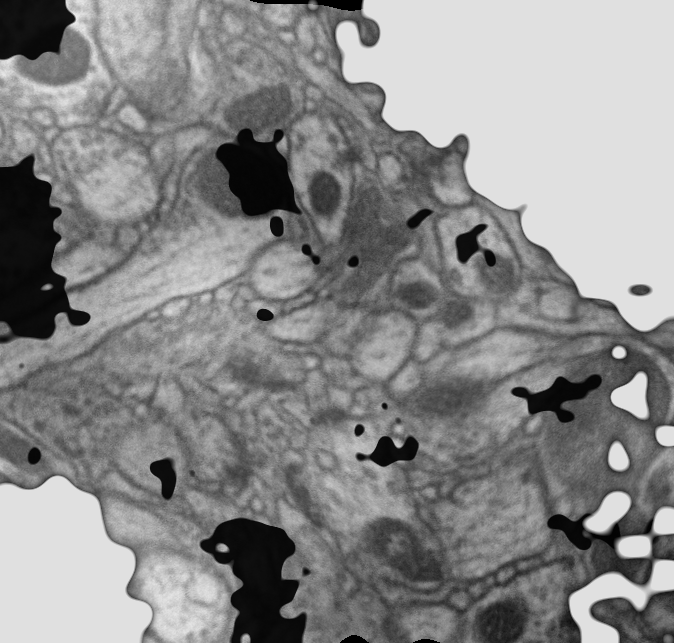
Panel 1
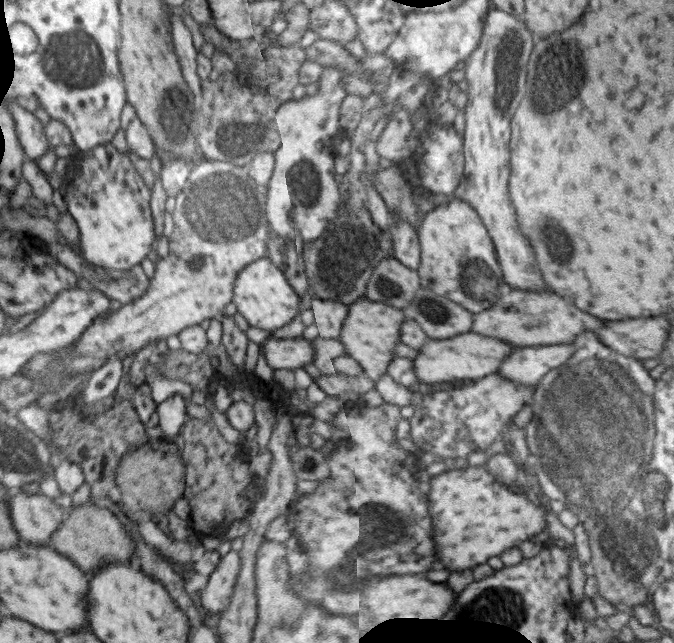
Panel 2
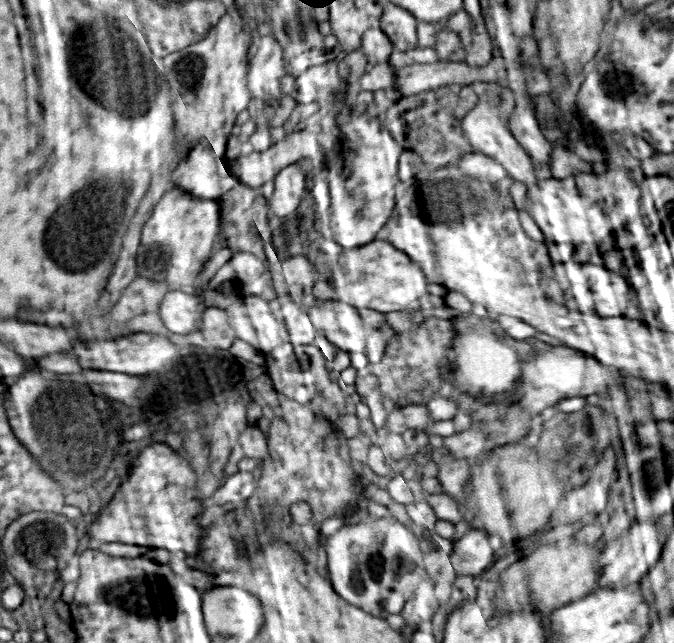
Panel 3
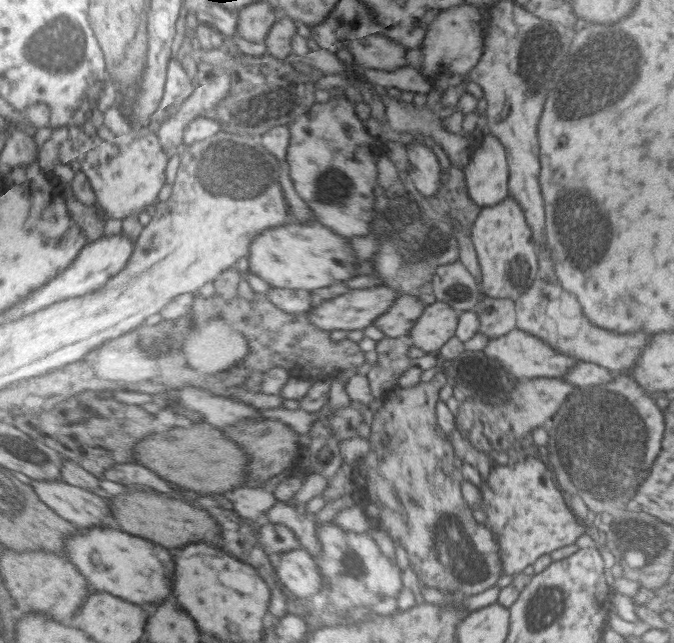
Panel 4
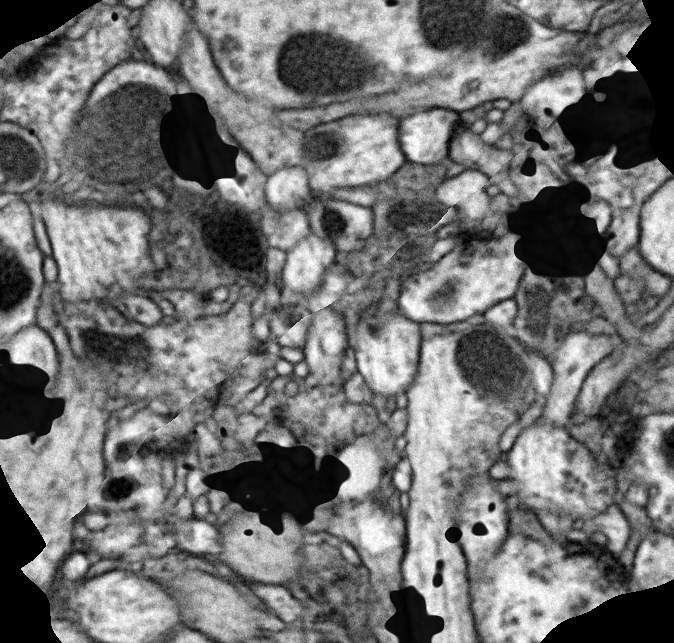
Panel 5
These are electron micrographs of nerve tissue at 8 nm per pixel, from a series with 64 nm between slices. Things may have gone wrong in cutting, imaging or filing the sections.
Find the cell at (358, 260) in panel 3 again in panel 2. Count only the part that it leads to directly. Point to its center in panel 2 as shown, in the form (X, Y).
(263, 296)

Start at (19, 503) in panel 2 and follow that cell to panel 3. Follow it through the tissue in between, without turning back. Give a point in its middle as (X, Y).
(624, 564)

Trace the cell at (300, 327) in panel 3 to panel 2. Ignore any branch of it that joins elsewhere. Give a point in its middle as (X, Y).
(326, 319)

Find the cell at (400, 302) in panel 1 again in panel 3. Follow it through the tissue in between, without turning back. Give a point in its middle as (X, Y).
(241, 276)

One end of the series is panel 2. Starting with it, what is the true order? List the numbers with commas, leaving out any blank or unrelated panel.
2, 1, 4, 5, 3

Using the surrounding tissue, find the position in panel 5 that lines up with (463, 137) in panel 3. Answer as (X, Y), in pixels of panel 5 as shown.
(555, 341)

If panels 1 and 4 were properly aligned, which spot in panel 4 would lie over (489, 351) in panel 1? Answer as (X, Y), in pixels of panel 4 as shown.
(506, 348)

